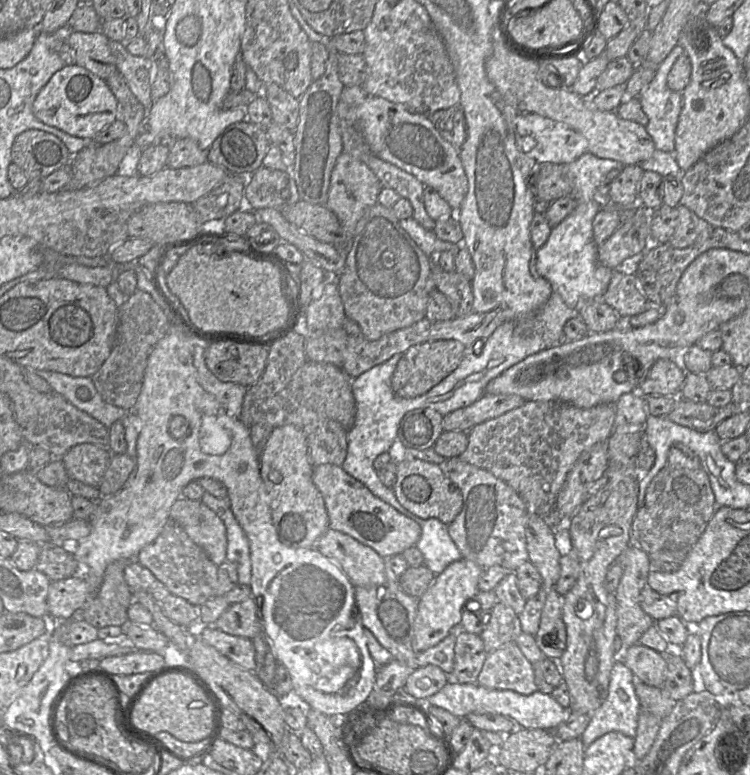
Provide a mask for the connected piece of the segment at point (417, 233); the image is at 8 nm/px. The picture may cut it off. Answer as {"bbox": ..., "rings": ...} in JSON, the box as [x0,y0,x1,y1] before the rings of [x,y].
{"bbox":[399,217,460,258],"rings":[[[412,217],[399,220],[399,224],[429,258],[435,258],[443,251],[451,251],[455,255],[459,250],[460,244],[440,240],[433,231],[426,230]]]}

